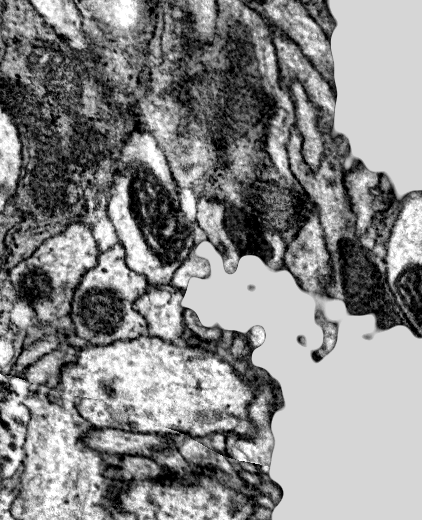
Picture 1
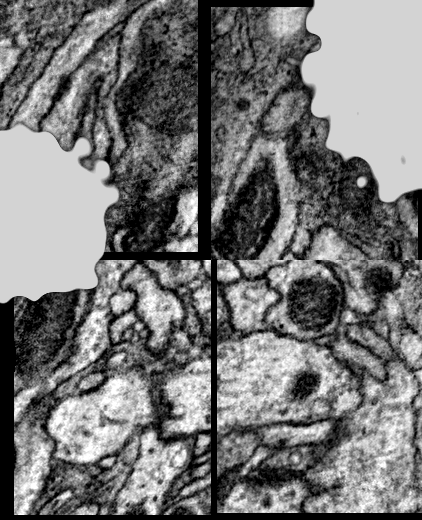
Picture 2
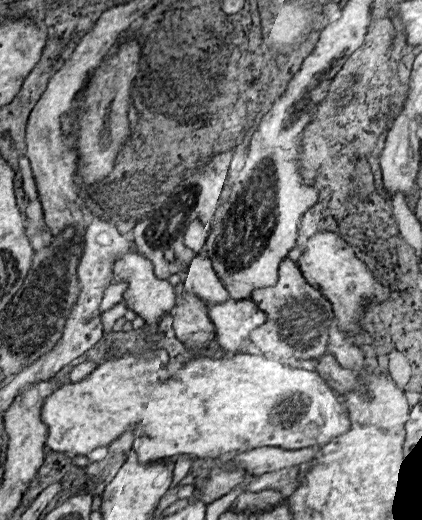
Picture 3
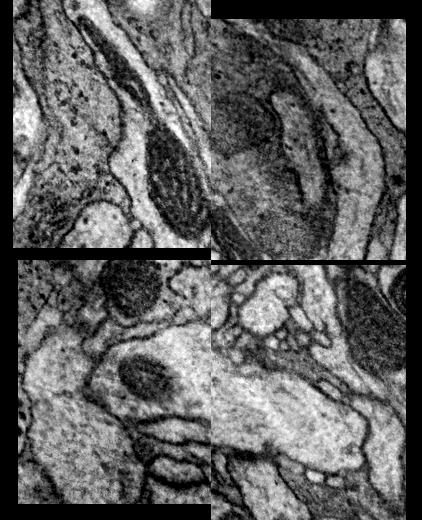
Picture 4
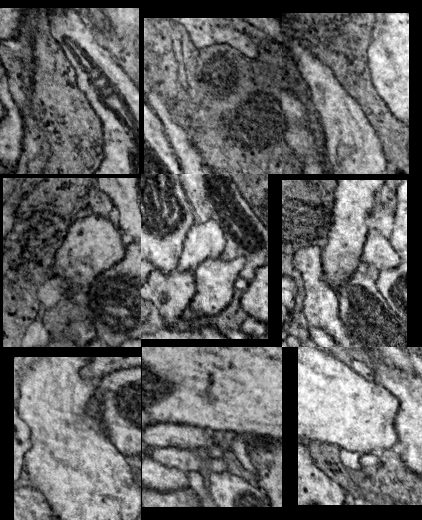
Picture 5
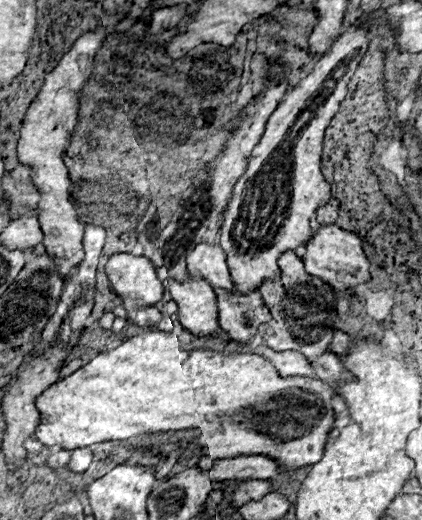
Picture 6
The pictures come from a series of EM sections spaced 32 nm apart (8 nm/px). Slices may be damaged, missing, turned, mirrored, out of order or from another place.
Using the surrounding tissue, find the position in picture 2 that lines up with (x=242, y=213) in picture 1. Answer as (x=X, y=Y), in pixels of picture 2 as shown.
(x=153, y=207)

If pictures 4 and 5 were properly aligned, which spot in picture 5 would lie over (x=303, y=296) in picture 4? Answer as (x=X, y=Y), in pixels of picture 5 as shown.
(x=303, y=297)

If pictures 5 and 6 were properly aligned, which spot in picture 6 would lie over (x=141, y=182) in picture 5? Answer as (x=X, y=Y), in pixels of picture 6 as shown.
(x=271, y=207)

